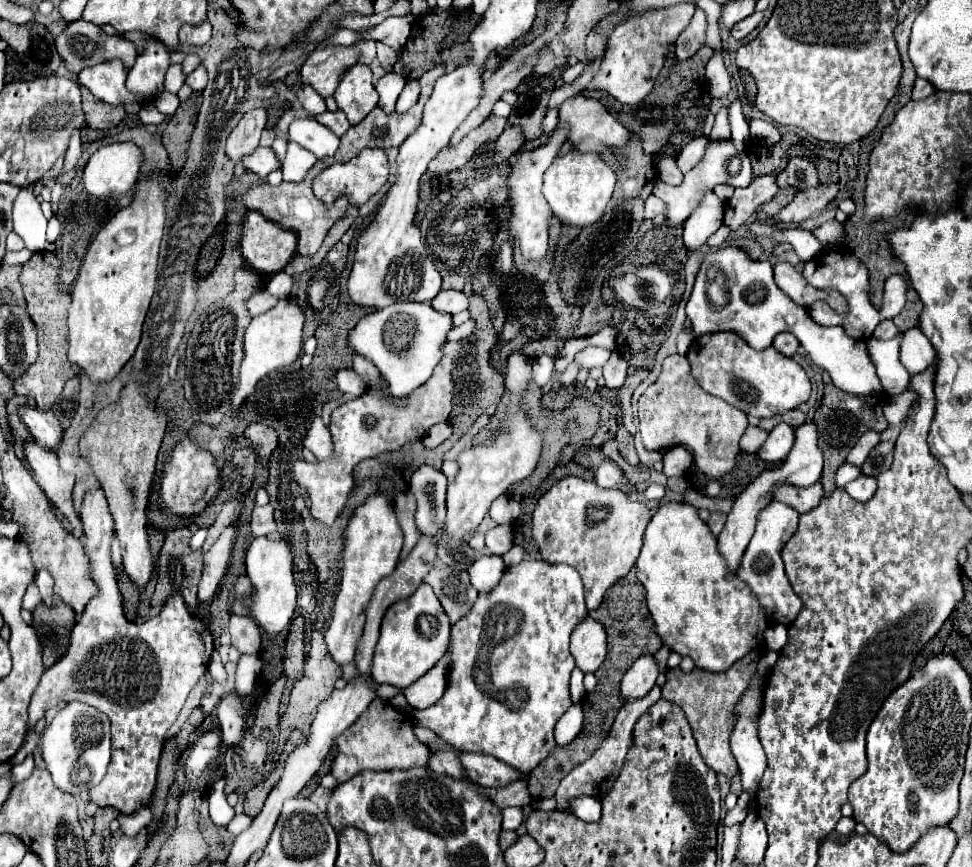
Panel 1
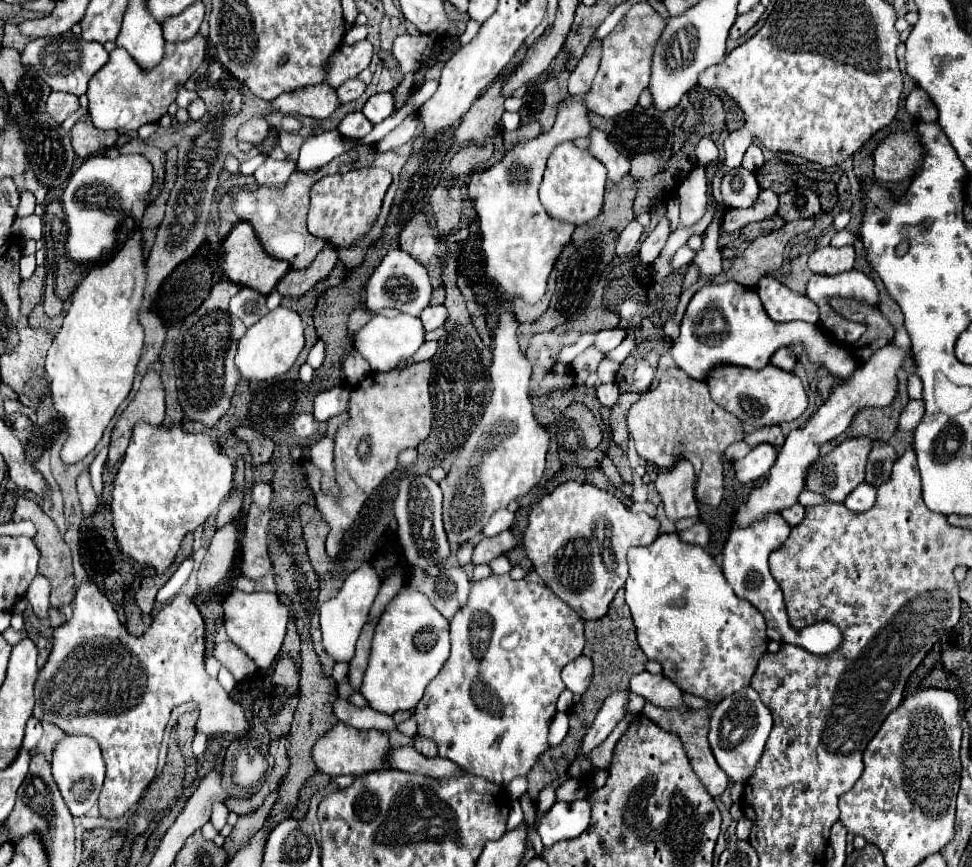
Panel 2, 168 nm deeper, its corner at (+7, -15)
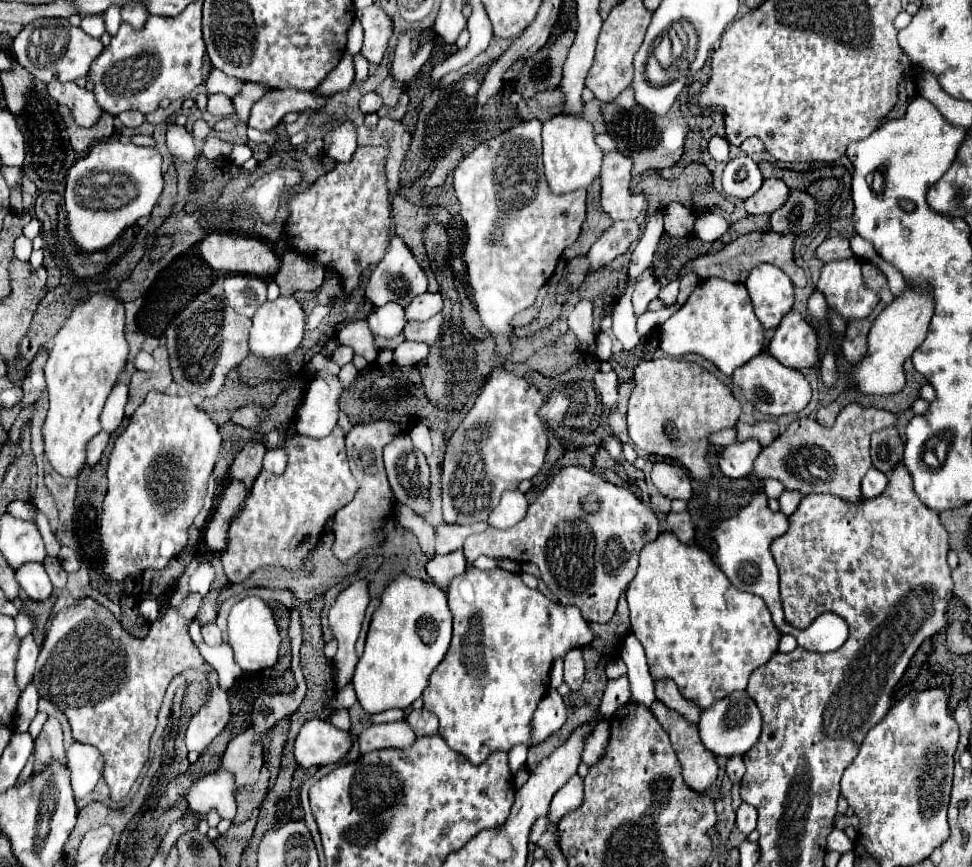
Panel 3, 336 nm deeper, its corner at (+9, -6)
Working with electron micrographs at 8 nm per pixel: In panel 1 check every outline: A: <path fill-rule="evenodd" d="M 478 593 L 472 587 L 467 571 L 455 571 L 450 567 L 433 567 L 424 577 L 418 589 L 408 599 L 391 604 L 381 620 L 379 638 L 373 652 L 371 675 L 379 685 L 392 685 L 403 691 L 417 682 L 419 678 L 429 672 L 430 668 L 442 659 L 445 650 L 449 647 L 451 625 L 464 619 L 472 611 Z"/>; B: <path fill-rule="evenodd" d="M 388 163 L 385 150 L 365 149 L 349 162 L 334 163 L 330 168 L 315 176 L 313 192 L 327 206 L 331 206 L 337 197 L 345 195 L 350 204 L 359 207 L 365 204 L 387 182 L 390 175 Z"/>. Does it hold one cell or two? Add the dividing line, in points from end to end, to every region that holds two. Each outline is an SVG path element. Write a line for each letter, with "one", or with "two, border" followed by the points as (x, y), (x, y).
A: two, border (423, 583), (427, 583), (431, 587), (451, 624)
B: one

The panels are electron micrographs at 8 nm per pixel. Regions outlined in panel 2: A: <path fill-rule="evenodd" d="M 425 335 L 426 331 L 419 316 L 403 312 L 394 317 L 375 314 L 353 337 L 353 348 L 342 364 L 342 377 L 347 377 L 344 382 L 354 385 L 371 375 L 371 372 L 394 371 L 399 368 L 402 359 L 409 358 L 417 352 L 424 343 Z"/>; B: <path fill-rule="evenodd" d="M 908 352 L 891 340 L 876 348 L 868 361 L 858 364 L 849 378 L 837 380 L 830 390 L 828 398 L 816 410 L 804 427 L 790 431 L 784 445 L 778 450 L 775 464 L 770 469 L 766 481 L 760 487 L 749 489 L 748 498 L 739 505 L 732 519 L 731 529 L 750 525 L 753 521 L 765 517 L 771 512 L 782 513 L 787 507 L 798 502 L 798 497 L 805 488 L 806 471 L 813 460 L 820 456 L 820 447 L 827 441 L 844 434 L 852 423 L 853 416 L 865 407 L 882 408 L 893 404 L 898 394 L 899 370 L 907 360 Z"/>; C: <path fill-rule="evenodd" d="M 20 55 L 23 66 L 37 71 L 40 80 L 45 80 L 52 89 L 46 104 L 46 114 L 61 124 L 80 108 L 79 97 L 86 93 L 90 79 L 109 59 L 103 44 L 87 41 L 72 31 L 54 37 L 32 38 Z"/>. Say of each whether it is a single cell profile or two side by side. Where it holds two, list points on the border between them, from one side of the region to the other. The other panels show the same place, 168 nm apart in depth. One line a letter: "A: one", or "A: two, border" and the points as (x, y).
A: two, border (353, 346), (368, 362), (372, 371)
B: one
C: two, border (52, 91), (65, 91), (78, 97)

